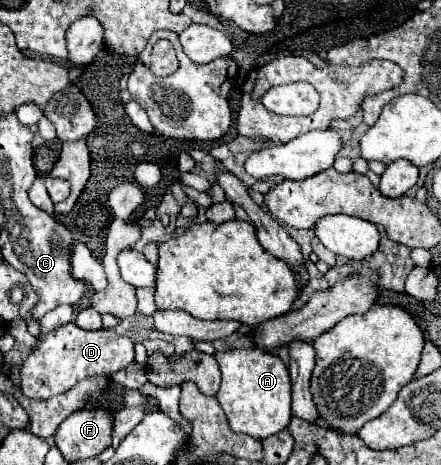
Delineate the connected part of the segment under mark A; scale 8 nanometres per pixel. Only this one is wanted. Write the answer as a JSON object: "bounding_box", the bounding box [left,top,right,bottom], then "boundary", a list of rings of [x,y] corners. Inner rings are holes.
{"bounding_box":[214,348,290,440],"boundary":[[[260,348],[254,350],[226,350],[214,354],[222,372],[222,384],[216,394],[224,414],[228,416],[234,432],[250,434],[252,438],[264,440],[282,432],[290,418],[290,374],[284,362]]]}

